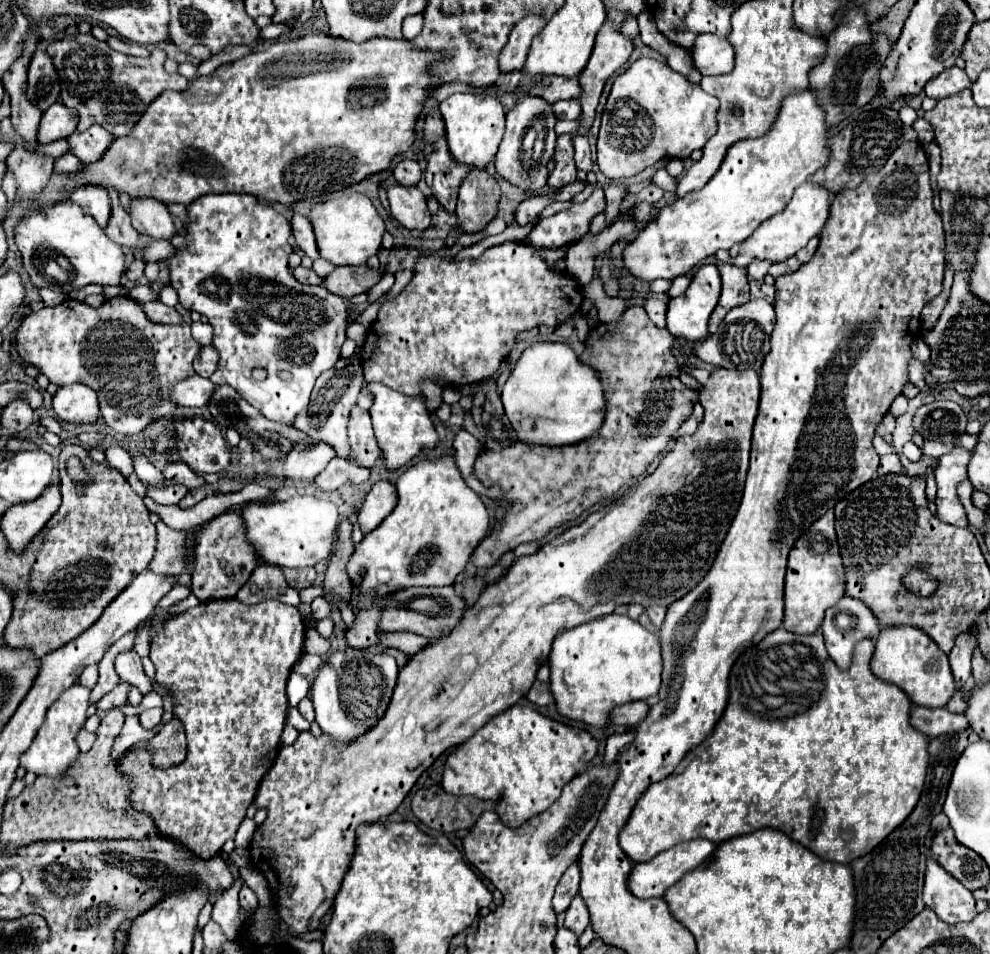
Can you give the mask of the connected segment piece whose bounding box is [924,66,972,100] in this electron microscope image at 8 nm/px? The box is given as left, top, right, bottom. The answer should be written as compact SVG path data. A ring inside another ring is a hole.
M948 68L944 70L942 74L938 74L936 78L932 78L932 82L928 82L928 86L924 88L926 96L928 98L934 98L934 100L942 100L942 98L948 98L948 96L954 96L956 92L968 88L972 82L968 80L968 76L964 74L962 68Z

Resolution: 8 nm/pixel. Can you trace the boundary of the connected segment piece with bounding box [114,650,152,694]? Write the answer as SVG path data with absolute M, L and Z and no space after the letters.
M136 650L120 652L120 654L116 656L116 660L114 660L114 668L116 668L118 676L120 676L124 682L136 686L142 694L148 694L148 692L152 690L152 682L150 682L150 678L144 674L144 670L142 670L142 660L140 660L140 656L136 654Z

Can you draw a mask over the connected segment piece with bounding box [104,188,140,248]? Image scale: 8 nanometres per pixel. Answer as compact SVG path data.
M106 188L106 190L108 190L108 196L110 196L110 202L112 202L112 214L110 214L110 220L108 220L106 228L104 228L104 232L106 232L108 238L114 240L116 244L134 248L134 246L138 244L140 234L132 228L128 212L120 206L118 192L116 192L114 188Z

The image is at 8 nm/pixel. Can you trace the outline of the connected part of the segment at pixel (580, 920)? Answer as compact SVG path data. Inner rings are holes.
M576 896L570 904L570 908L566 910L566 920L564 920L564 928L572 930L576 936L582 936L582 932L586 930L586 926L590 924L590 914L586 904Z

